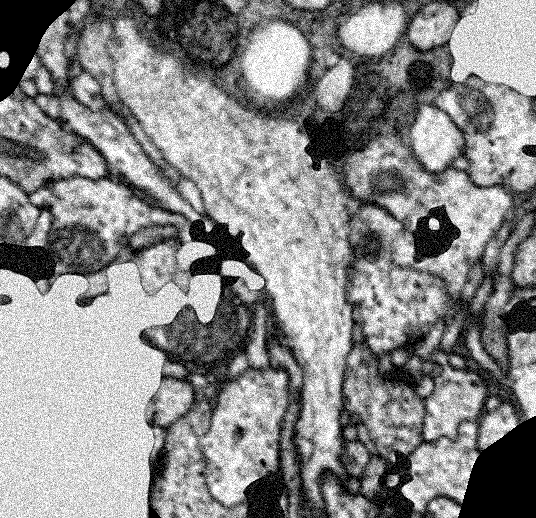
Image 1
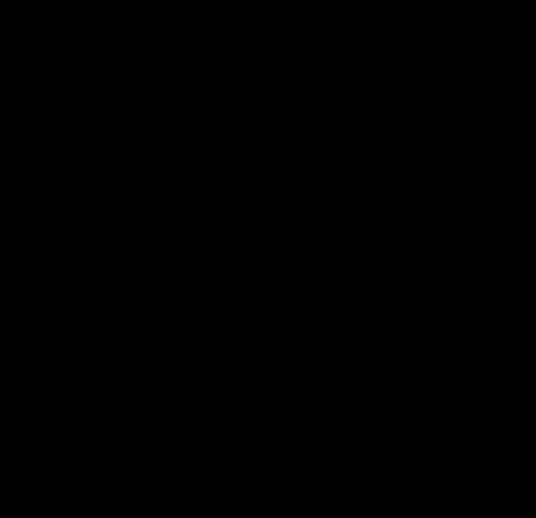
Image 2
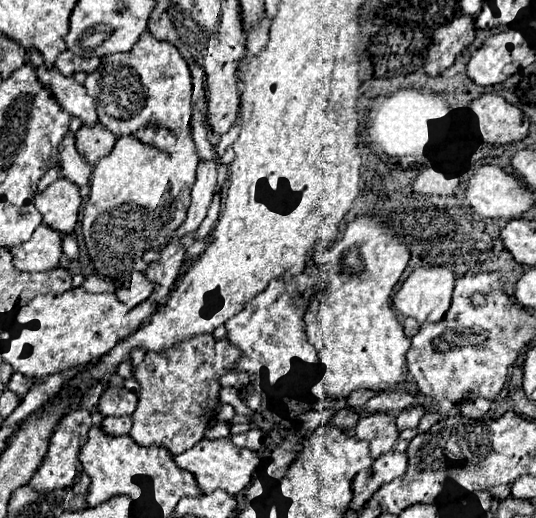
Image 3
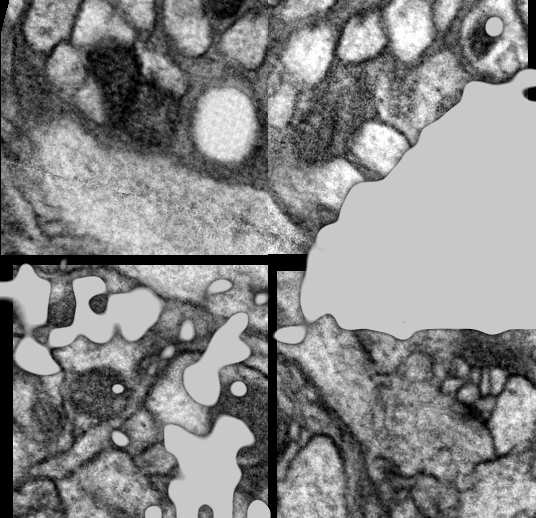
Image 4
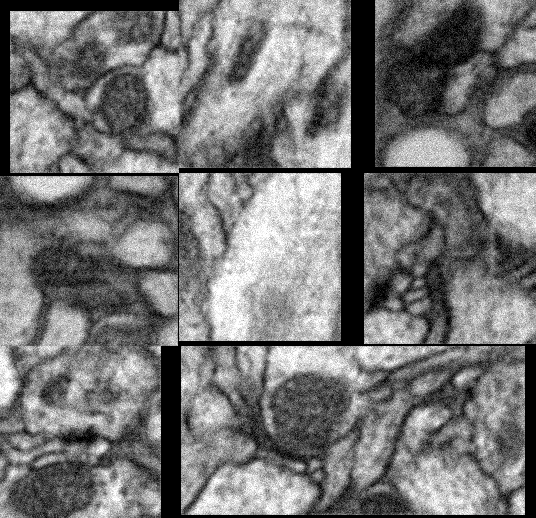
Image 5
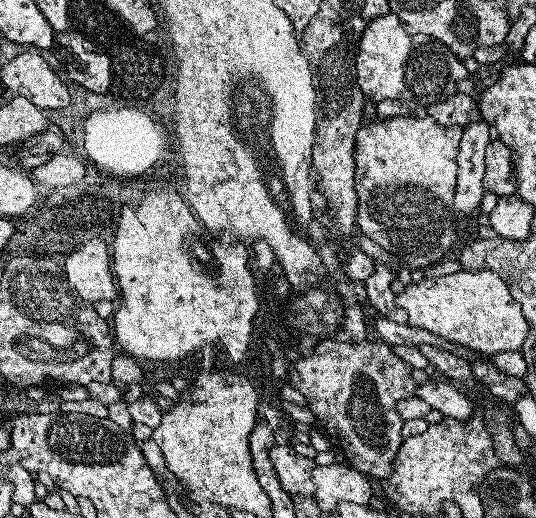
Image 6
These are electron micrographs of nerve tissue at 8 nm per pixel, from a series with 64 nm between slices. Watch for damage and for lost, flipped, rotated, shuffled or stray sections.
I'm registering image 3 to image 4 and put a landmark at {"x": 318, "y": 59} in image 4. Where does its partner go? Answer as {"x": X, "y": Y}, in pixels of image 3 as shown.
{"x": 500, "y": 205}

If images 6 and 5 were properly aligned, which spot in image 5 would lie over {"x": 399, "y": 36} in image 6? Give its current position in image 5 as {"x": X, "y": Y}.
{"x": 150, "y": 67}

